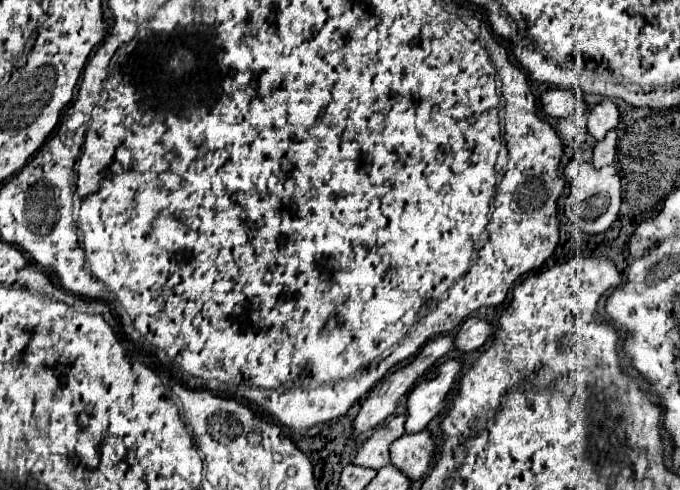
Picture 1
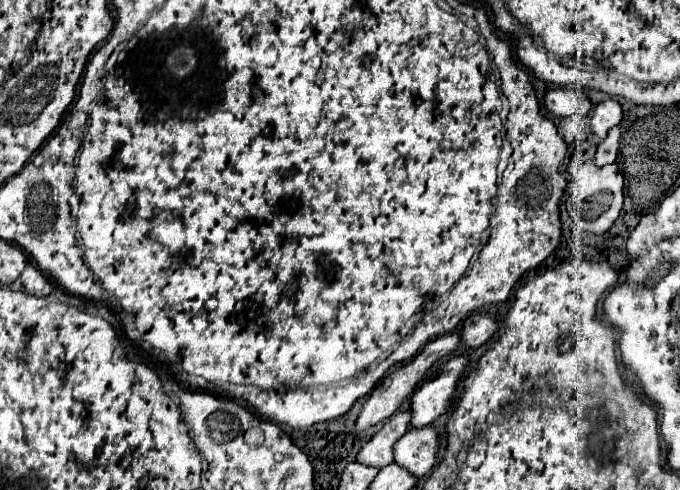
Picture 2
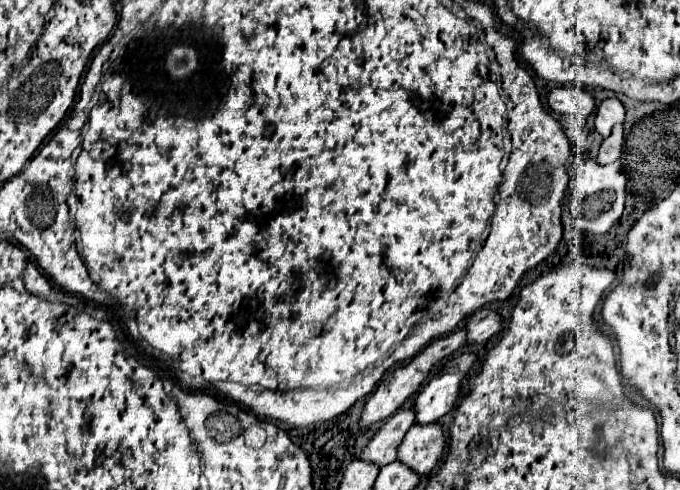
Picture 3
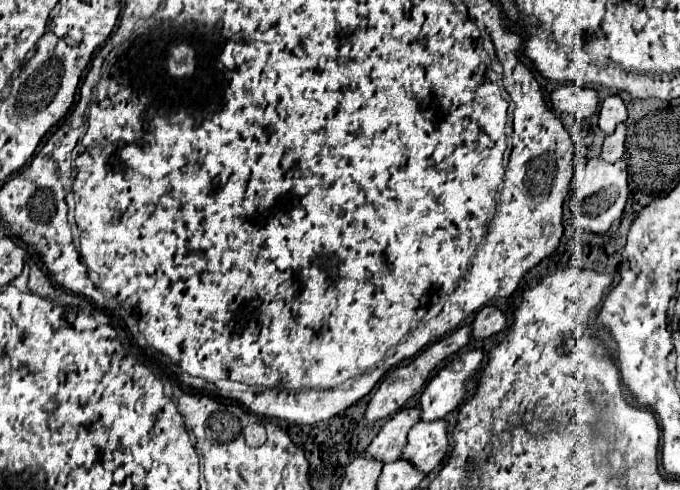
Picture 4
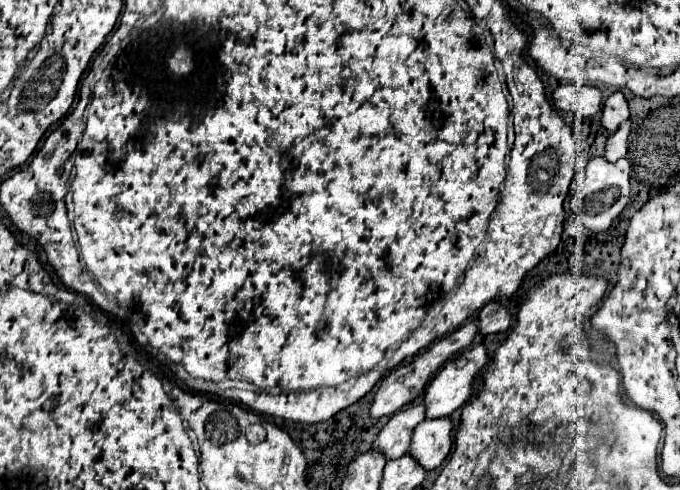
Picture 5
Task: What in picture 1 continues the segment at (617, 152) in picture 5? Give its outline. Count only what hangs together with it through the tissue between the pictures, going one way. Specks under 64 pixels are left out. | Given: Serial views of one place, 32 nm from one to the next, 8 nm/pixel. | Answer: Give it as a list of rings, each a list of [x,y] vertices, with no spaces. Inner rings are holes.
[[[610,130],[602,142],[594,146],[594,156],[592,156],[592,166],[602,168],[606,164],[612,164],[616,154],[616,132]]]

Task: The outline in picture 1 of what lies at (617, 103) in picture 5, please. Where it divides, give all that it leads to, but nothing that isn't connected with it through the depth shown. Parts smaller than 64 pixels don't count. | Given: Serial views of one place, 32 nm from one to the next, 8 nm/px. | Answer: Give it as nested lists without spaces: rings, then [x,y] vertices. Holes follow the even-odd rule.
[[[608,98],[588,112],[588,132],[596,140],[602,140],[608,130],[616,128],[616,124],[618,124],[618,108]]]

